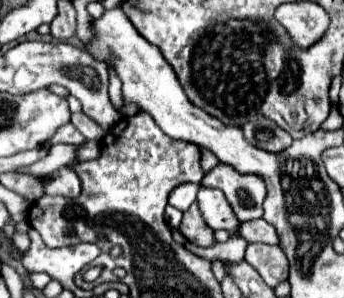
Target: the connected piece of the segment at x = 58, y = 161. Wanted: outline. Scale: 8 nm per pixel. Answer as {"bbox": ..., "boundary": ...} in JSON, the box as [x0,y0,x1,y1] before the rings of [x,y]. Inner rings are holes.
{"bbox":[17,145,80,177],"boundary":[[[52,145],[48,155],[44,159],[40,159],[36,165],[30,165],[28,169],[17,169],[17,172],[28,172],[36,177],[48,177],[50,173],[54,173],[58,167],[64,167],[64,165],[70,165],[74,159],[76,159],[76,153],[78,153],[80,145]]]}

